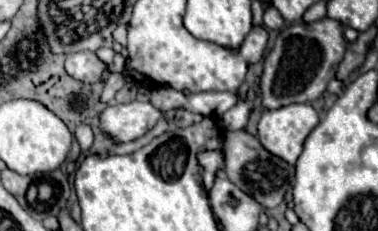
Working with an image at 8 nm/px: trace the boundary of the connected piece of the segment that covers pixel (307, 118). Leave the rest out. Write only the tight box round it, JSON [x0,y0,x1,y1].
[258,105,318,165]

